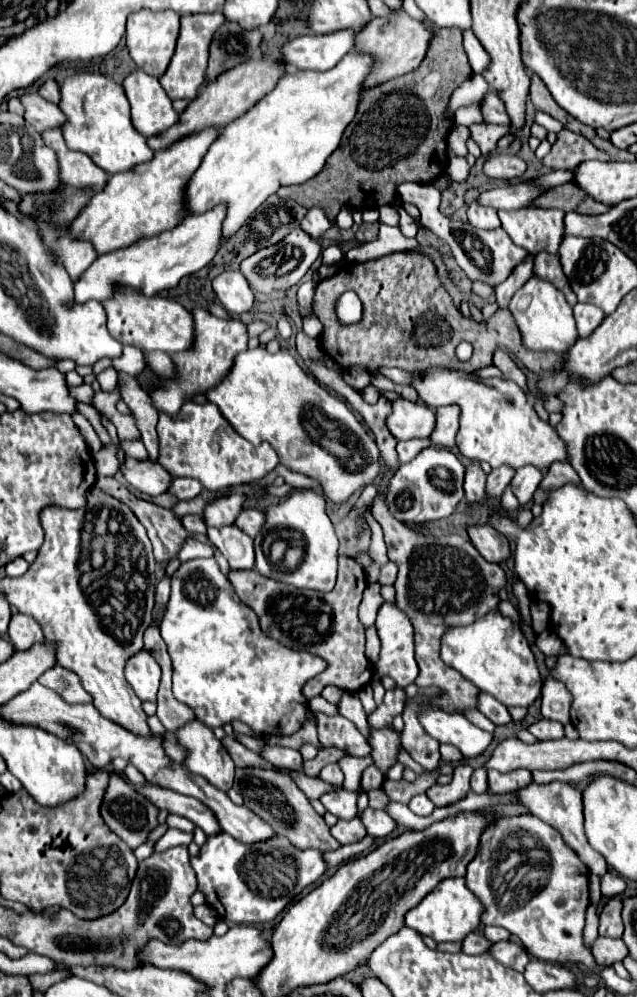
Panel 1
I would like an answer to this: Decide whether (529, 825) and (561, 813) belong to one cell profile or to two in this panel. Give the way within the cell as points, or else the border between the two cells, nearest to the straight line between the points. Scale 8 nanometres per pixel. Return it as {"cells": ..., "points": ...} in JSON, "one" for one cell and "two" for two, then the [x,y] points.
{"cells":"two","points":[[531,814],[536,815],[541,821],[558,829],[565,843],[577,853],[579,859],[589,868],[590,874]]}

